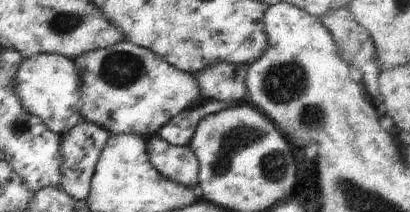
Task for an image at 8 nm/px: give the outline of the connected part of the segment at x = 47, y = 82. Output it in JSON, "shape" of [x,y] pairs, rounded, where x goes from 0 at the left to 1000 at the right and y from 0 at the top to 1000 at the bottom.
{"shape":[[[107,250],[59,269],[39,325],[39,448],[49,495],[132,627],[166,627],[202,566],[195,542],[195,368],[180,288],[146,255]]]}

